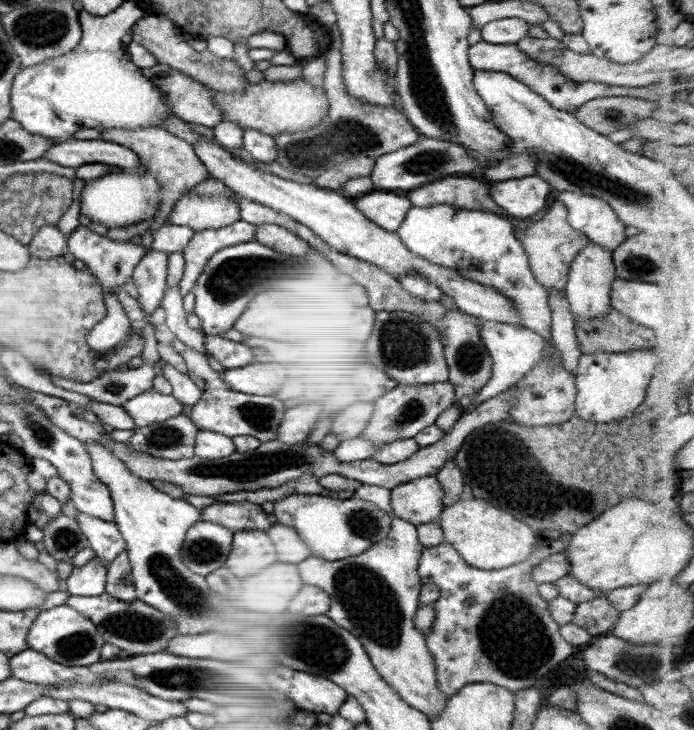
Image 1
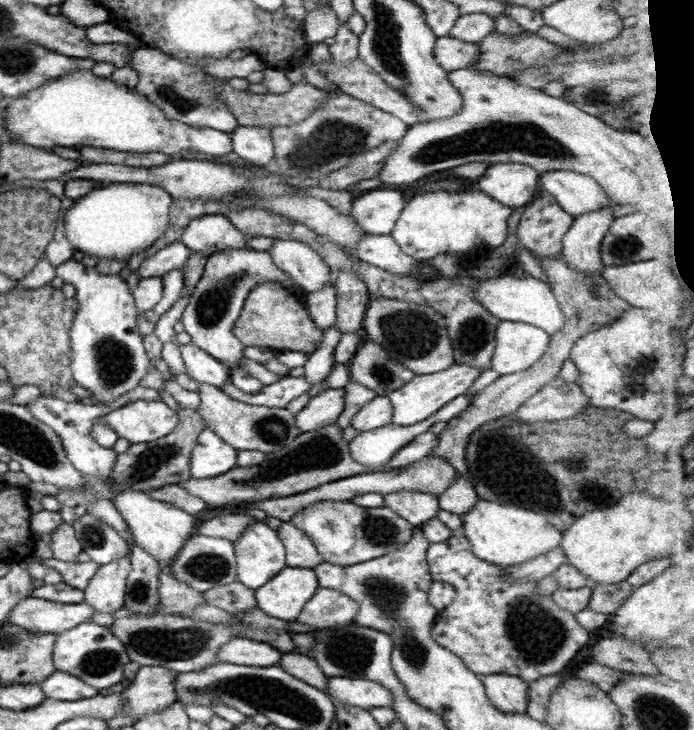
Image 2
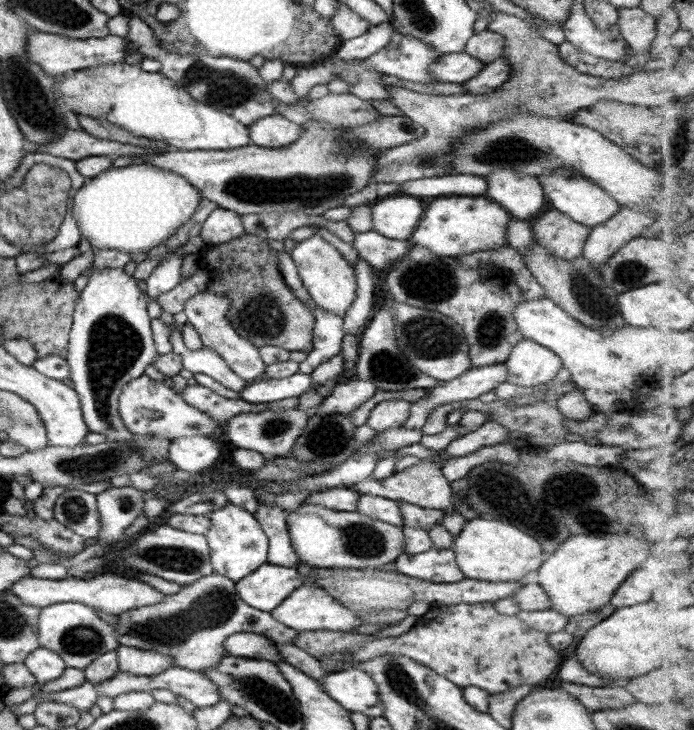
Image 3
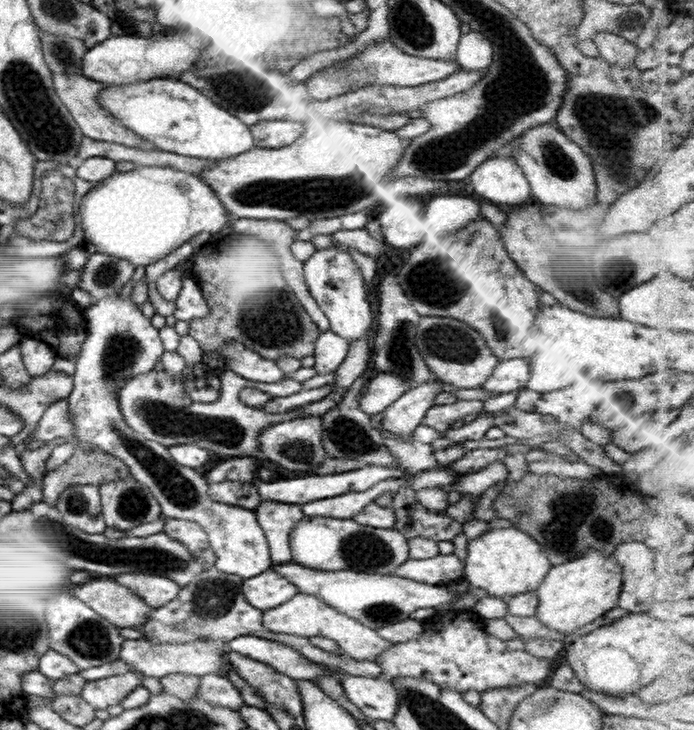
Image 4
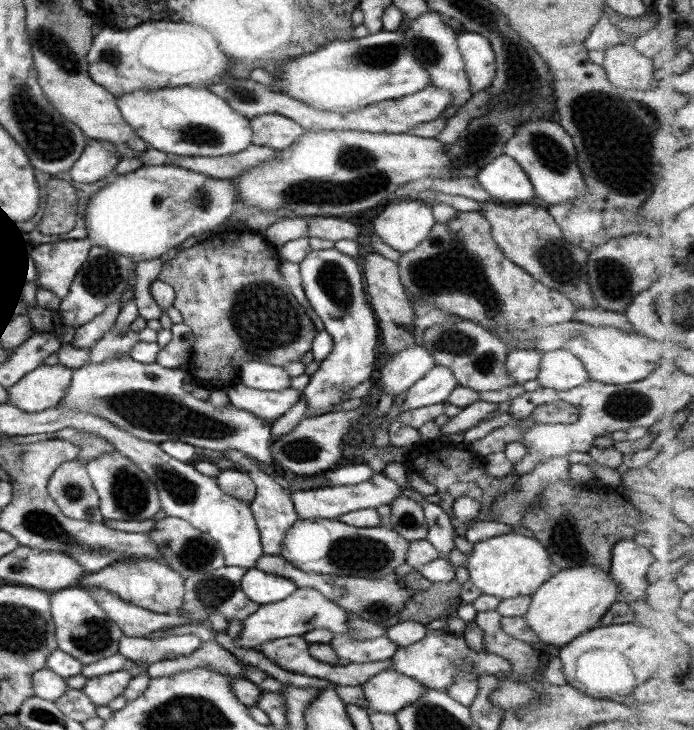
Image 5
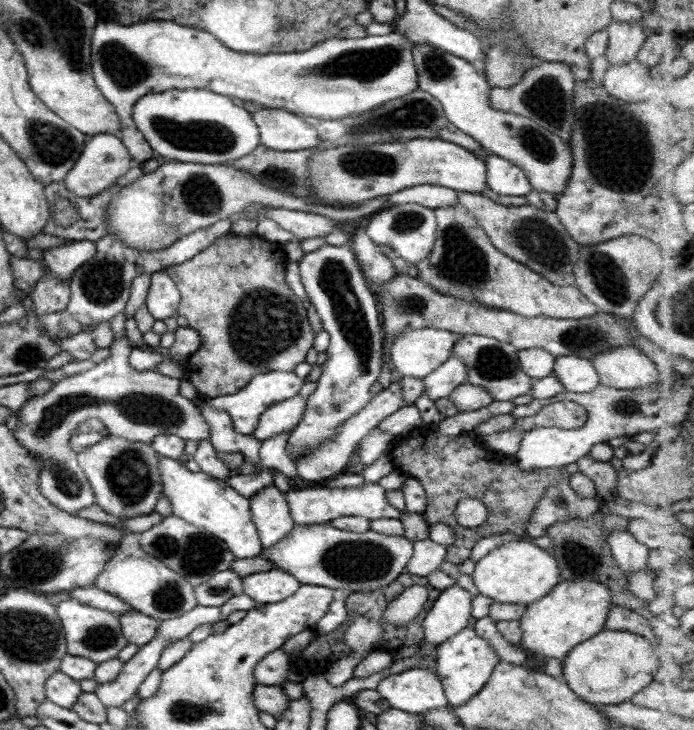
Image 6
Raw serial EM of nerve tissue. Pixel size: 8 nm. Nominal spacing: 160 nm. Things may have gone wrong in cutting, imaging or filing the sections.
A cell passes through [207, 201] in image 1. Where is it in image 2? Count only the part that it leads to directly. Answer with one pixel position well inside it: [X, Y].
[208, 236]

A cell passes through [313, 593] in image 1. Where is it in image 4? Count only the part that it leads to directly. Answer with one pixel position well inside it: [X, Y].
[303, 615]

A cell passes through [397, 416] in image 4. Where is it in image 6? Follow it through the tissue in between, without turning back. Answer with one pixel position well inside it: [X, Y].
[453, 372]

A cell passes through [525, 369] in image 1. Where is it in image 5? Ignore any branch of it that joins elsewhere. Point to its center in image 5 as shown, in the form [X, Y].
[559, 370]

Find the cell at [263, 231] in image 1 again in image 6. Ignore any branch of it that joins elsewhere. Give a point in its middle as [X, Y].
[348, 312]

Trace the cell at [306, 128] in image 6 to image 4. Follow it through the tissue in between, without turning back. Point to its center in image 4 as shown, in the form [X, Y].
[274, 134]

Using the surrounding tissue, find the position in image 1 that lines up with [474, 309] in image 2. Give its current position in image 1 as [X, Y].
[478, 319]

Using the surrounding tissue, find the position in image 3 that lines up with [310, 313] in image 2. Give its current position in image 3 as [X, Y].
[314, 310]

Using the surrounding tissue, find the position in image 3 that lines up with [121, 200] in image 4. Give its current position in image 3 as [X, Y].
[117, 197]

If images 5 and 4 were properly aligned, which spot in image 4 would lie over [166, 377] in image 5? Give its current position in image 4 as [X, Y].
[170, 380]

